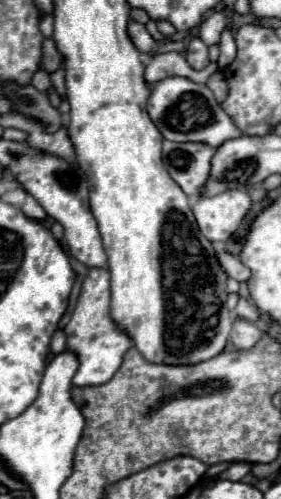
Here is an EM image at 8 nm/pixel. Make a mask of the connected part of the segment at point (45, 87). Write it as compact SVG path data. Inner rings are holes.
M37 69L37 73L31 77L31 85L33 87L37 87L39 91L49 91L49 87L51 87L51 79L49 79L49 73L47 71L43 71L43 69Z

